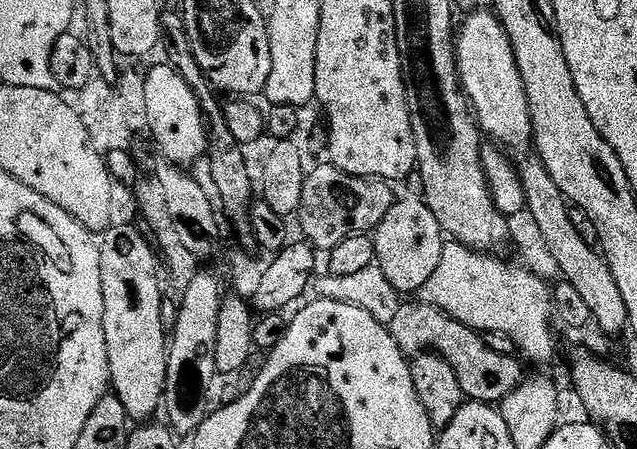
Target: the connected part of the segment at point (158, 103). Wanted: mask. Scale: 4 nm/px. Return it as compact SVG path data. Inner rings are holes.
M161 63L148 71L147 78L143 81L141 105L142 103L147 108L147 125L151 128L151 137L167 161L176 166L187 167L190 161L197 160L199 156L202 158L208 152L208 132L204 111L199 105L197 95L190 89L189 83L185 83L185 79L178 74L174 66Z

